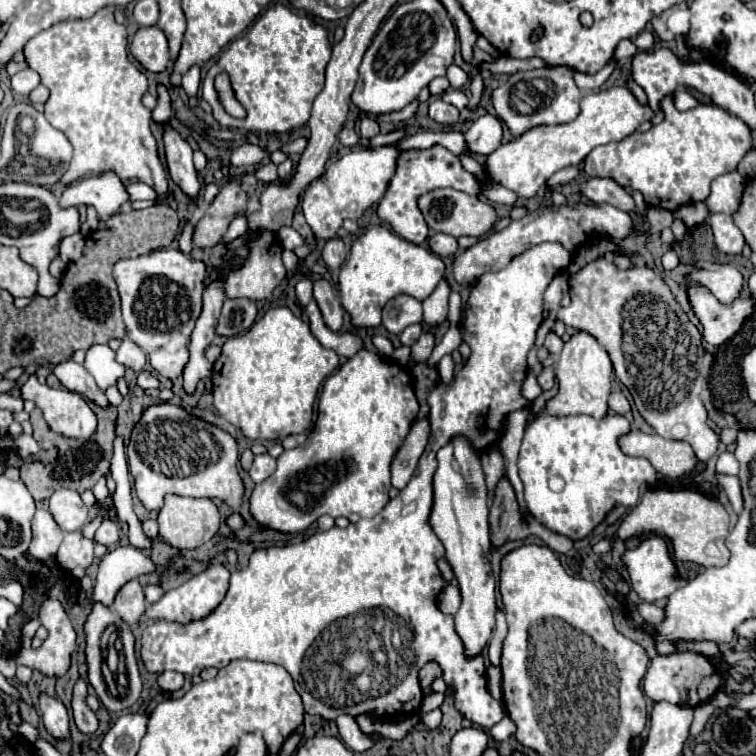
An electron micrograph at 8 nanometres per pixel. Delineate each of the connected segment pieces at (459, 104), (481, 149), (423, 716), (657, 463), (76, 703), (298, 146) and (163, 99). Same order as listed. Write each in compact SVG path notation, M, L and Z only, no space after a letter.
M447 90L443 96L441 96L445 102L449 102L449 104L453 104L455 108L467 108L467 104L469 104L469 100L467 100L467 96L461 92L461 90Z
M485 114L471 124L465 134L465 140L469 152L489 156L501 144L501 122L495 116Z
M431 710L431 712L419 712L419 720L429 729L435 729L441 722L441 712L439 710Z
M631 430L627 438L621 438L625 454L647 458L657 472L669 478L681 478L697 466L697 456L687 442L667 440L659 434L645 434L641 430Z
M79 678L75 682L73 688L73 700L71 700L71 708L73 708L73 716L75 716L75 724L81 732L85 734L93 734L97 730L97 716L95 712L87 706L87 680Z
M300 137L282 147L282 151L292 159L295 166L298 164L301 154L307 146L307 142L308 138Z
M159 86L159 96L157 96L157 106L153 110L153 120L159 124L167 124L171 118L171 100L165 90L165 86Z

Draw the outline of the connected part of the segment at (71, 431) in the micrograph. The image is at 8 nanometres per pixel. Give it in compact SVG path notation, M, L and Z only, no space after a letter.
M35 376L21 386L21 392L41 408L51 430L69 438L89 438L95 432L97 418L81 394L49 388Z

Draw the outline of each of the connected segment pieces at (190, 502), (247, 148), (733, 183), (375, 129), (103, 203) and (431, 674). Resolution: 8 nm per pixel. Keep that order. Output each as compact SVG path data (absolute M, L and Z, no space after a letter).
M167 494L165 506L159 512L159 534L161 538L171 544L173 548L185 550L185 548L197 548L205 542L209 542L221 526L221 514L219 508L209 498L183 498L175 494Z
M241 144L237 150L233 150L233 154L231 154L231 160L229 160L229 164L231 166L253 166L253 164L257 164L259 160L263 160L267 154L265 154L265 150L263 148L259 148L259 146L255 146L255 144Z
M731 172L715 178L715 182L711 184L711 194L705 200L709 214L711 212L733 214L735 206L739 206L743 188L745 188L745 178L739 172Z
M365 116L365 118L361 120L359 132L361 132L361 136L363 136L363 138L371 138L371 136L377 136L377 134L379 134L379 124L377 124L377 120L373 120L373 118Z
M103 172L99 176L87 176L65 188L59 198L61 206L95 206L99 220L107 220L121 206L127 204L125 184L119 180L115 172Z
M429 662L427 666L423 666L423 670L419 672L419 684L421 684L425 696L433 694L431 684L433 684L433 680L439 678L439 676L441 676L441 670L439 670L439 664L437 664L437 662Z

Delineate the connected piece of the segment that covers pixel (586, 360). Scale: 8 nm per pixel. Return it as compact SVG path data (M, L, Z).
M585 330L575 332L567 342L557 362L553 364L555 376L559 380L557 396L547 402L547 412L553 416L569 414L589 414L593 418L603 418L607 414L607 396L611 394L611 374L613 364L607 350L599 344L595 336Z

